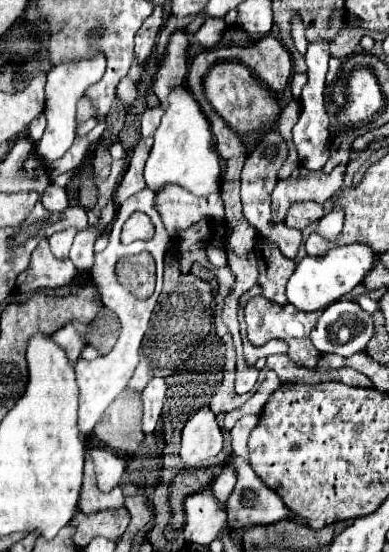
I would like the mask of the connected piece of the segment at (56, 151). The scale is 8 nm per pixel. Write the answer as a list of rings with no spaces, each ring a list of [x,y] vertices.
[[[94,54],[90,58],[76,58],[72,62],[66,64],[58,64],[48,72],[48,82],[46,82],[46,110],[44,116],[48,120],[48,128],[42,136],[42,140],[36,142],[36,152],[40,152],[40,160],[44,160],[44,164],[54,162],[58,158],[62,158],[68,148],[72,146],[74,138],[76,138],[76,102],[78,98],[86,92],[88,86],[96,84],[106,72],[106,60],[104,54]]]

